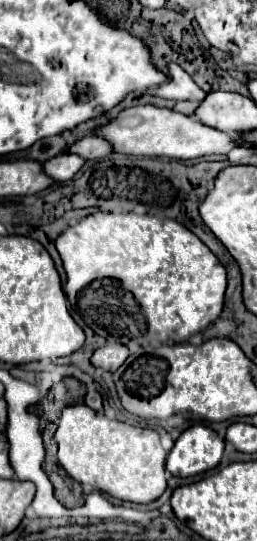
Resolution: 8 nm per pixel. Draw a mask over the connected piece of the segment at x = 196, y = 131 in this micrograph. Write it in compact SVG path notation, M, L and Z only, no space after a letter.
M138 105L118 113L116 119L96 129L96 137L110 141L116 153L126 155L148 155L148 157L170 157L170 159L196 159L212 153L228 153L234 147L240 147L236 137L222 133L218 129L206 127L194 117L176 113L172 109L160 109L154 105Z

